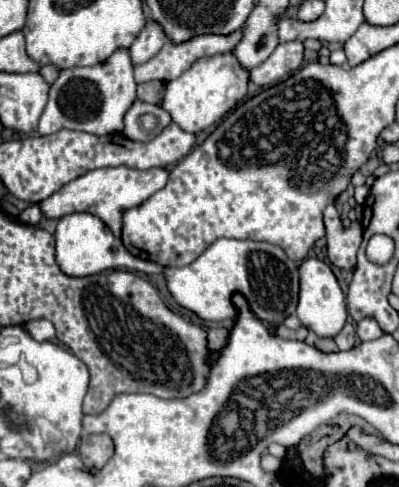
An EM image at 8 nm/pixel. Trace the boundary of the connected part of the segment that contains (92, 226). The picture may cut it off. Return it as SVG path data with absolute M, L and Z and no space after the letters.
M87 211L69 213L69 215L61 217L57 223L57 231L55 231L55 243L57 243L57 253L55 253L57 263L59 263L61 271L71 277L87 277L87 275L107 271L107 269L131 269L131 271L147 273L147 275L163 273L161 265L133 257L123 247L123 243L111 233L111 229L107 229L107 225L99 217L95 217Z

